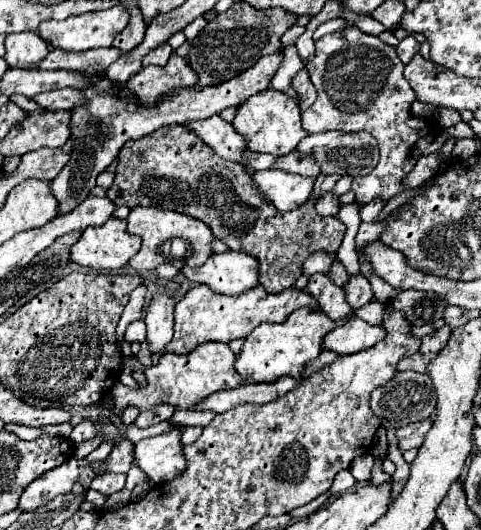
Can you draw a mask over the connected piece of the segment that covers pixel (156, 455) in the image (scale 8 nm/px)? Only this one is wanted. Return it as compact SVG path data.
M173 425L171 431L165 431L157 437L143 439L137 443L137 451L135 451L137 465L155 483L175 479L187 469L181 435L183 435L181 425Z

